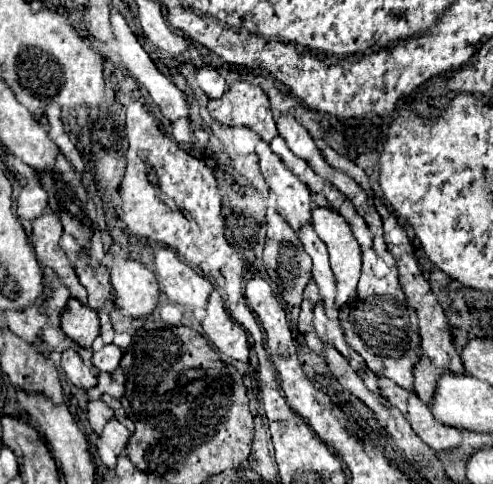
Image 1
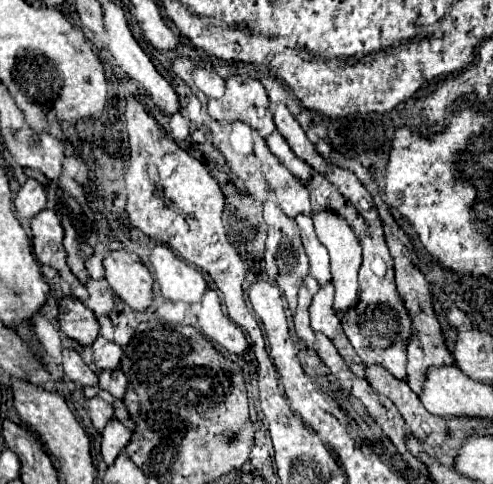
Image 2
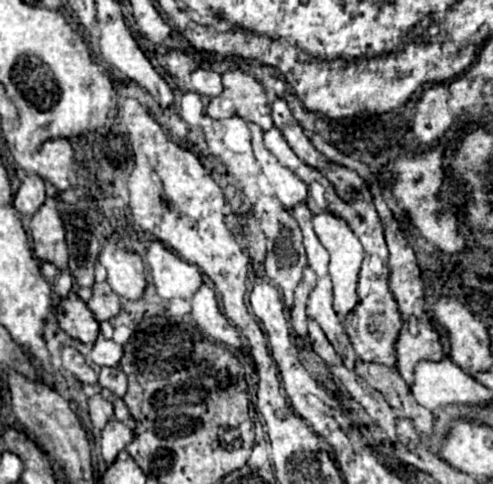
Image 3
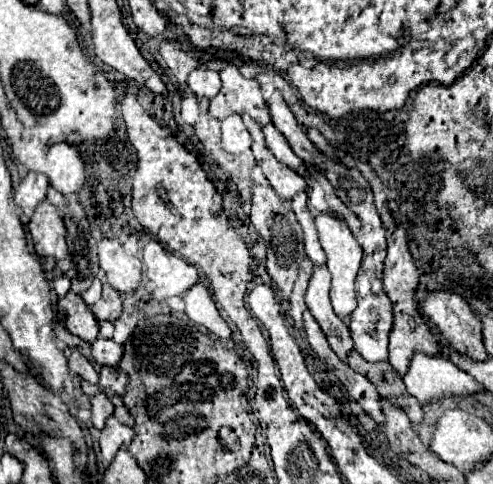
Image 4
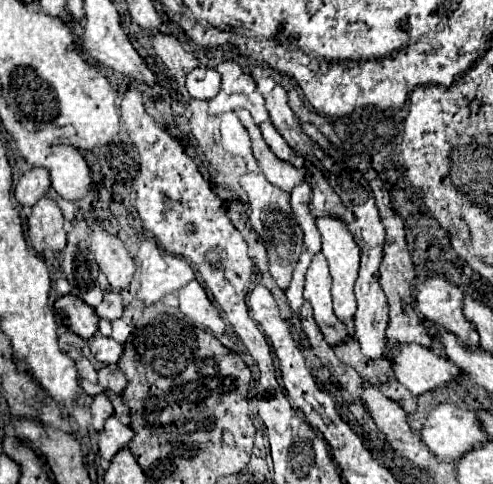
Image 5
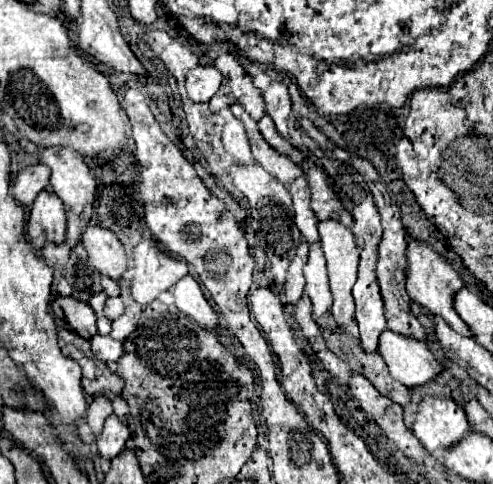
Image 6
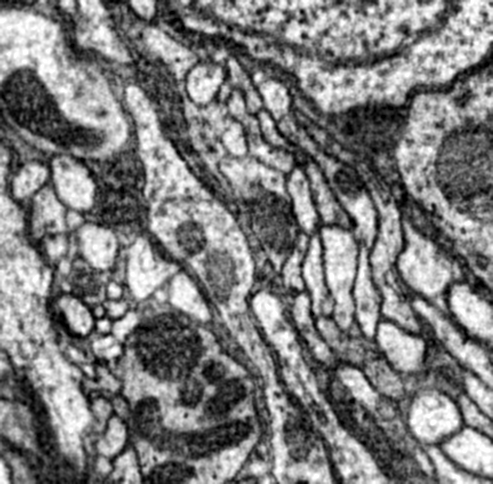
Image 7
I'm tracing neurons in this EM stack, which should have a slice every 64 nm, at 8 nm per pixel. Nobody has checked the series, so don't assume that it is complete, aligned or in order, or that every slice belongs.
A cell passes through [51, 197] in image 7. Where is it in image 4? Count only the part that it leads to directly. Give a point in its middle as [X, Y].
[48, 231]

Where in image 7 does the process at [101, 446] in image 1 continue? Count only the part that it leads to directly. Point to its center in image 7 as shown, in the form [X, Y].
[113, 442]

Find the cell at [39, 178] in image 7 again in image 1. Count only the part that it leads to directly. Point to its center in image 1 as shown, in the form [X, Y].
[33, 202]

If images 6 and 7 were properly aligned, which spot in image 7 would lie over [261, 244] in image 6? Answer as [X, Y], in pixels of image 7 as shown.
[261, 244]

